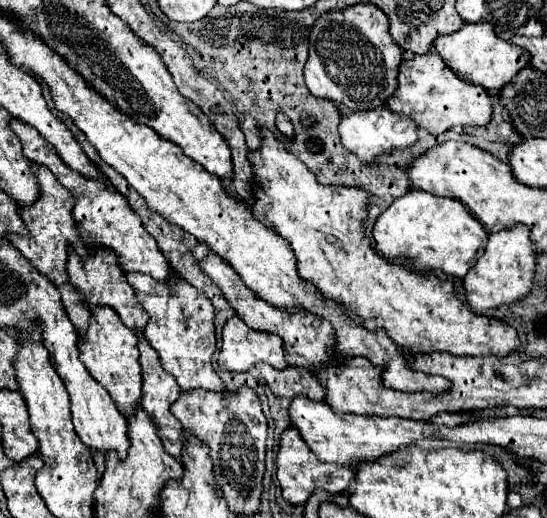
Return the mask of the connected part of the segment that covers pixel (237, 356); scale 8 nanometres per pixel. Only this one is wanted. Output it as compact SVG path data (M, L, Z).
M238 316L230 318L222 330L218 366L230 372L248 372L258 362L284 370L288 364L284 358L282 340L276 334L248 328Z

